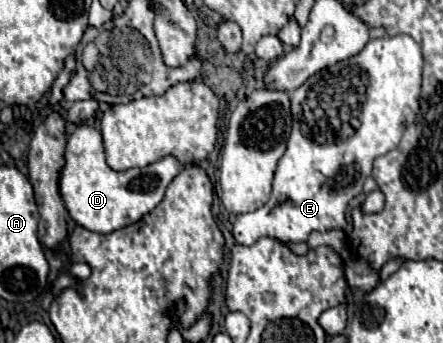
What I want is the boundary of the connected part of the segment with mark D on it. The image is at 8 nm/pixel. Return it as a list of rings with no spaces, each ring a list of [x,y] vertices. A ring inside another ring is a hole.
[[[87,124],[69,134],[65,160],[67,162],[59,180],[63,202],[69,210],[69,216],[91,232],[113,232],[141,220],[163,200],[167,186],[183,168],[175,156],[165,156],[145,168],[129,168],[117,172],[105,162],[101,132]]]

